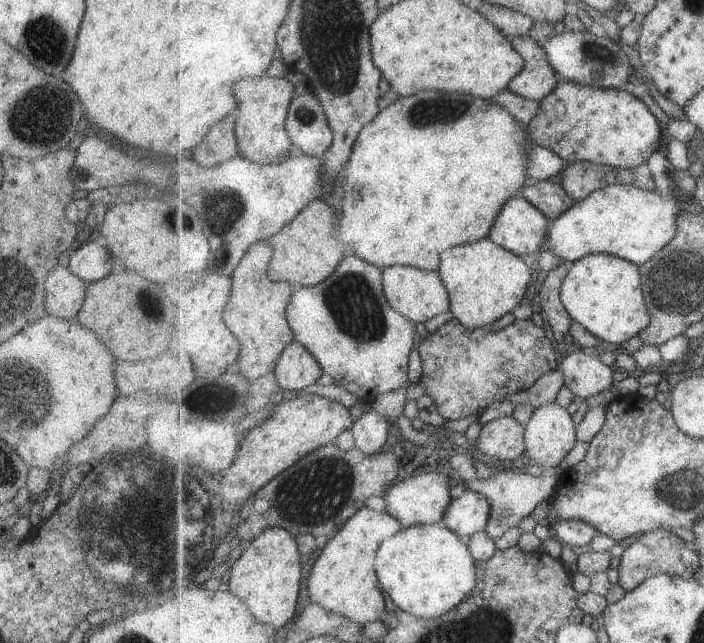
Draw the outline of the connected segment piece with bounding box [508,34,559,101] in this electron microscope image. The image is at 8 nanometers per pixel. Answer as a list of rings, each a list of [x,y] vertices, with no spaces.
[[[530,34],[512,39],[512,44],[524,56],[526,68],[510,82],[508,88],[528,99],[543,100],[559,84],[559,74],[548,60],[547,51]]]

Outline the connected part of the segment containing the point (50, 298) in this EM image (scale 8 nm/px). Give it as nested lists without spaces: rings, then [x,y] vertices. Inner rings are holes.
[[[55,267],[46,274],[44,307],[47,315],[73,321],[85,296],[86,282],[67,267]]]

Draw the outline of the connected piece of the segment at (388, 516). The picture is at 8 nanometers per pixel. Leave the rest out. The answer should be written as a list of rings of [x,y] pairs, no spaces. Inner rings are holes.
[[[363,507],[345,523],[341,532],[325,541],[308,578],[311,602],[322,604],[334,613],[361,624],[379,620],[385,612],[385,591],[380,583],[375,559],[378,548],[387,538],[395,536],[404,526],[391,512]]]

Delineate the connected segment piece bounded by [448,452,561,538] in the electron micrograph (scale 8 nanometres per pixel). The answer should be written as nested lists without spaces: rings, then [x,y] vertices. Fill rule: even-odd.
[[[465,452],[453,454],[448,462],[451,469],[459,473],[461,484],[464,484],[466,489],[481,491],[490,500],[491,516],[486,531],[493,538],[499,538],[499,536],[503,536],[507,530],[511,530],[511,528],[515,528],[515,526],[517,527],[524,518],[531,515],[531,512],[533,512],[543,500],[555,494],[556,486],[561,481],[557,476],[552,476],[548,472],[545,472],[539,477],[535,477],[528,473],[521,472],[518,469],[512,469],[512,467],[503,467],[501,470],[496,469],[490,478],[479,480],[477,474],[475,474],[475,472],[477,472],[477,463],[469,454],[465,454]]]

